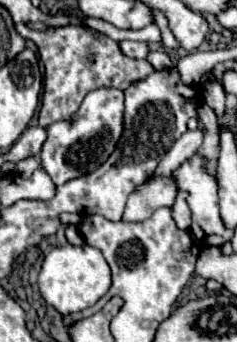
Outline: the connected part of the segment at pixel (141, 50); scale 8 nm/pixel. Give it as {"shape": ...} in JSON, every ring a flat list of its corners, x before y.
{"shape":[[120,41,120,49,132,59,146,59,150,51,144,41]]}

